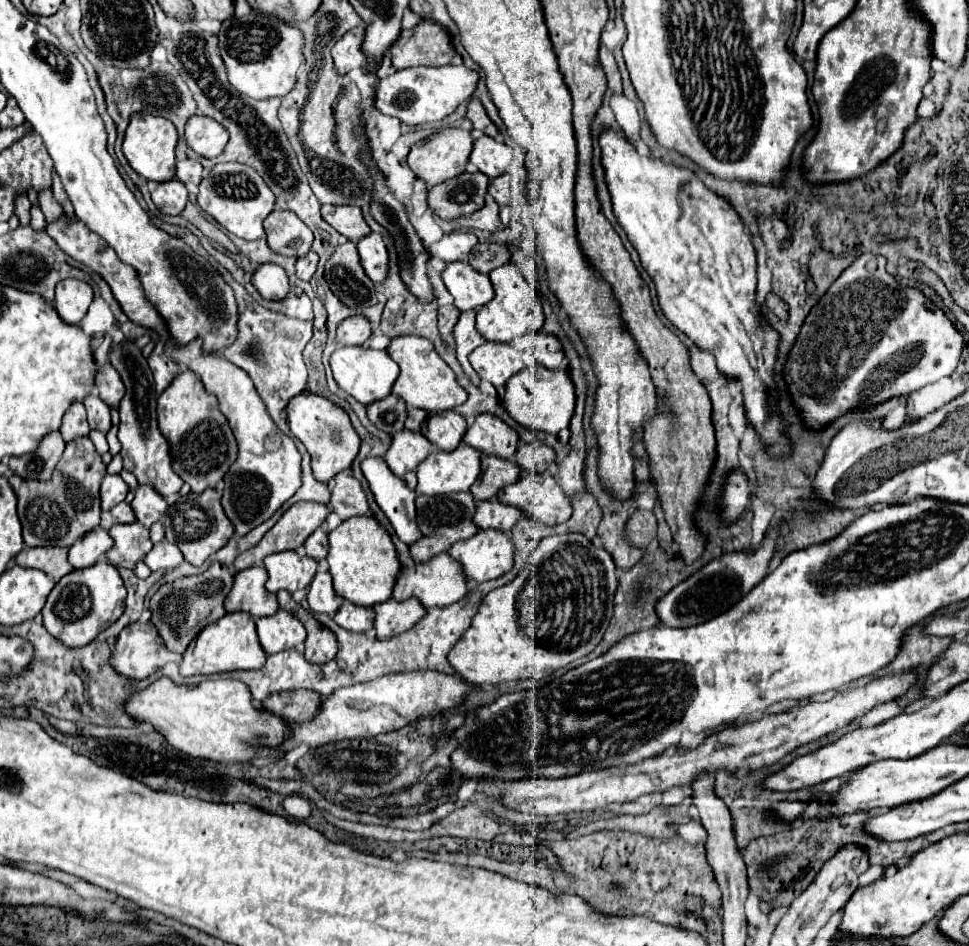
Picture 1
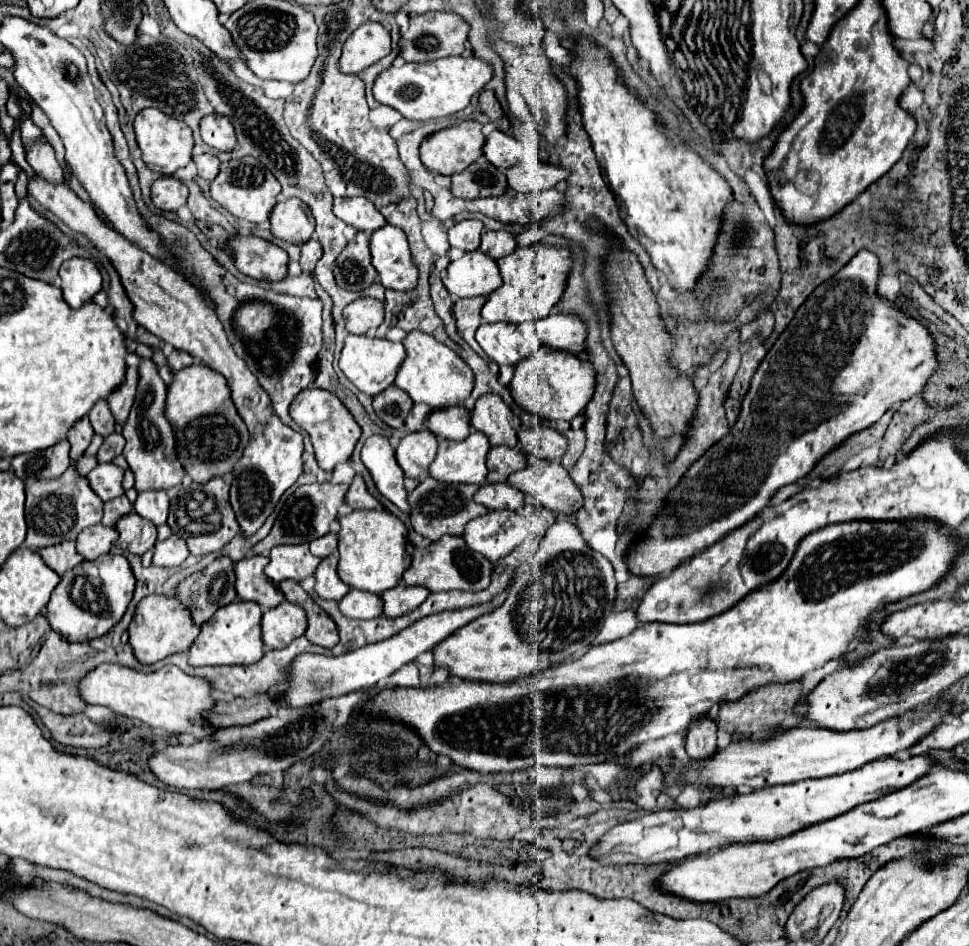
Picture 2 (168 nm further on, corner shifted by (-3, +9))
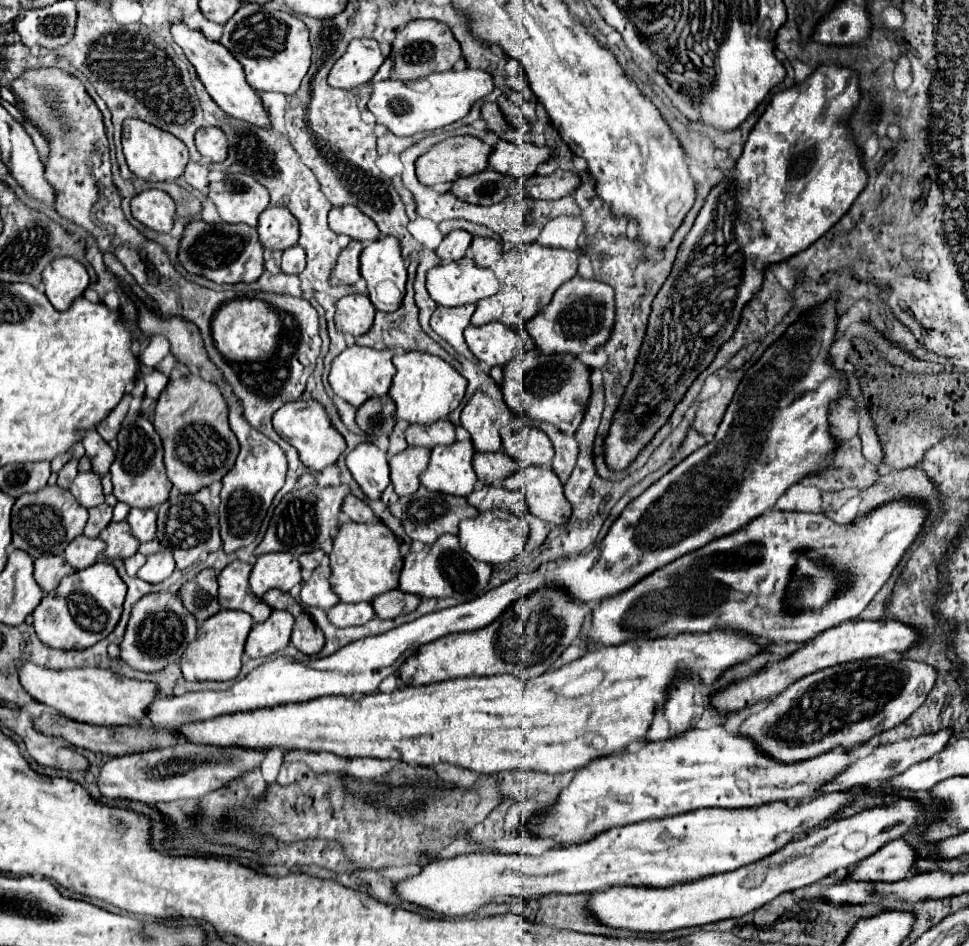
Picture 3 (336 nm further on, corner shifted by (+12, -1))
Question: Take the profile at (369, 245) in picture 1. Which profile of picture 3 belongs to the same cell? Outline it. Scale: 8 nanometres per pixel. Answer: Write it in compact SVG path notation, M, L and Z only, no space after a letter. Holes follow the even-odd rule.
M382 236L368 244L360 254L360 272L362 278L368 284L368 298L370 302L384 312L394 312L400 308L404 298L404 286L406 286L406 266L400 254L400 242L394 236Z

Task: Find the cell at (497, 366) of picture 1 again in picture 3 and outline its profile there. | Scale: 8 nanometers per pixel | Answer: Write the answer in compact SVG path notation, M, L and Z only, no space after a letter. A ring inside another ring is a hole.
M490 322L484 326L468 326L464 330L464 338L470 352L490 368L494 366L502 368L504 364L508 364L508 360L512 360L518 354L520 336L500 322Z

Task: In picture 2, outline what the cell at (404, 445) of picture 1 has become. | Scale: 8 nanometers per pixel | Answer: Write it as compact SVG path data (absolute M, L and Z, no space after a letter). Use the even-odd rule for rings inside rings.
M429 430L407 434L397 446L397 462L405 476L421 478L437 454L437 438Z

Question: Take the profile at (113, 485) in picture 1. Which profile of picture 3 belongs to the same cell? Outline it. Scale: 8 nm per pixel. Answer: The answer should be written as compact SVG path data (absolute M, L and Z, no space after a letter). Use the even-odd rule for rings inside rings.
M96 472L78 474L70 486L70 492L76 496L76 500L84 508L94 508L94 506L100 506L104 502L102 484L100 484L100 478L96 476Z

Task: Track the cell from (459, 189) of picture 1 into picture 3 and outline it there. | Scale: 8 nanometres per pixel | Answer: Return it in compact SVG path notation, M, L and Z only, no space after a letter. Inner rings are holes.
M484 170L474 176L460 178L452 184L452 194L458 200L478 206L492 206L502 202L508 196L508 188L512 186L514 178L504 176L494 170Z

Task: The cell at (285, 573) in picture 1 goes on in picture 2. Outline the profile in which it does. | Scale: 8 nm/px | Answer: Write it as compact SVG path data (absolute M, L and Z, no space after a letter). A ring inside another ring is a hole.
M297 544L297 546L275 546L269 556L269 564L265 566L265 574L279 584L281 580L303 580L311 574L315 574L319 566L319 558L309 552L309 544Z

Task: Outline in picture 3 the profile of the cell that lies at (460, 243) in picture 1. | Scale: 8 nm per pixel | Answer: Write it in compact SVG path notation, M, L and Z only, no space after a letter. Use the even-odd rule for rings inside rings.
M452 230L448 236L444 236L444 240L440 242L440 246L436 248L436 256L440 260L460 260L468 254L472 236L464 230Z

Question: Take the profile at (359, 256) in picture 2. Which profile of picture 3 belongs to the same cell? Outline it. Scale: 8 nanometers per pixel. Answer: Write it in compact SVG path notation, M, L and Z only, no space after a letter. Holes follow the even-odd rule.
M350 240L350 244L340 252L336 266L332 268L332 284L352 286L360 280L360 270L358 270L360 252L362 252L362 244Z

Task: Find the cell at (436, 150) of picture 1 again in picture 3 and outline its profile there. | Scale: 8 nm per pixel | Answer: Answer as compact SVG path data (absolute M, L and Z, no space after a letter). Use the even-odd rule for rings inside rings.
M452 136L448 140L442 140L442 142L434 144L426 154L422 154L416 160L416 176L422 184L432 186L432 184L438 184L438 182L454 182L462 176L478 174L488 166L490 150L492 150L490 146L482 144L474 136Z

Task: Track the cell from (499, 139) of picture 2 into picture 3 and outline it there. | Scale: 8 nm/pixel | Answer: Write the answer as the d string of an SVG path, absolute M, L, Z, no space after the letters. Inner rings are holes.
M500 140L492 154L488 156L488 164L490 168L496 168L496 172L506 174L506 176L514 176L514 178L528 178L536 172L538 164L546 162L552 156L552 150L548 146L538 148L532 142L528 142L528 146L520 148L516 144L504 142Z

